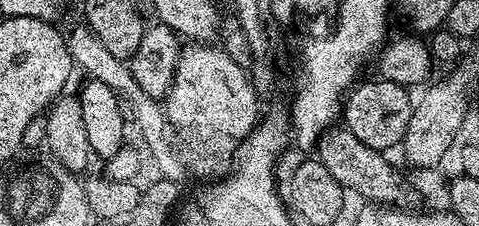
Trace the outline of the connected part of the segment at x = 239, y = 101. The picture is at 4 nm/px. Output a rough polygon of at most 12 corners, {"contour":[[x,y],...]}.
{"contour":[[180,51],[163,102],[187,148],[235,150],[258,125],[244,66]]}

